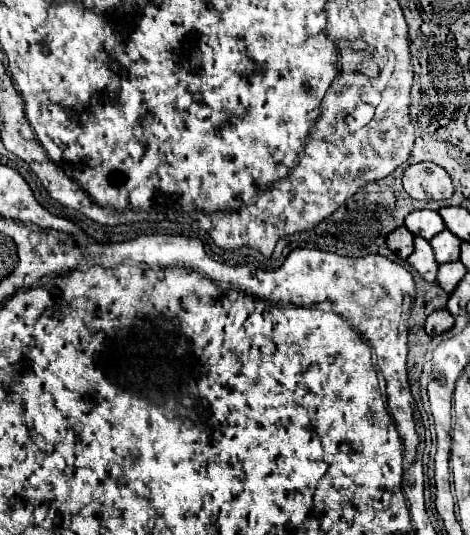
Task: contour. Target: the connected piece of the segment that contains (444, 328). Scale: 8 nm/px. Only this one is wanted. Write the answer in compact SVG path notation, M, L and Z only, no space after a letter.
M438 310L428 316L426 320L426 334L428 336L438 336L448 332L454 326L454 316L448 310Z

